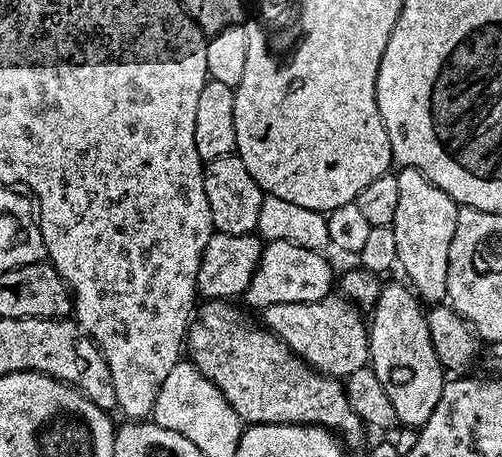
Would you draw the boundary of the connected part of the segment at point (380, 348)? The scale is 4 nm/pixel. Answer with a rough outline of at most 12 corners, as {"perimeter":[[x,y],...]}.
{"perimeter":[[383,285],[368,358],[399,423],[421,429],[446,383],[421,301]]}

